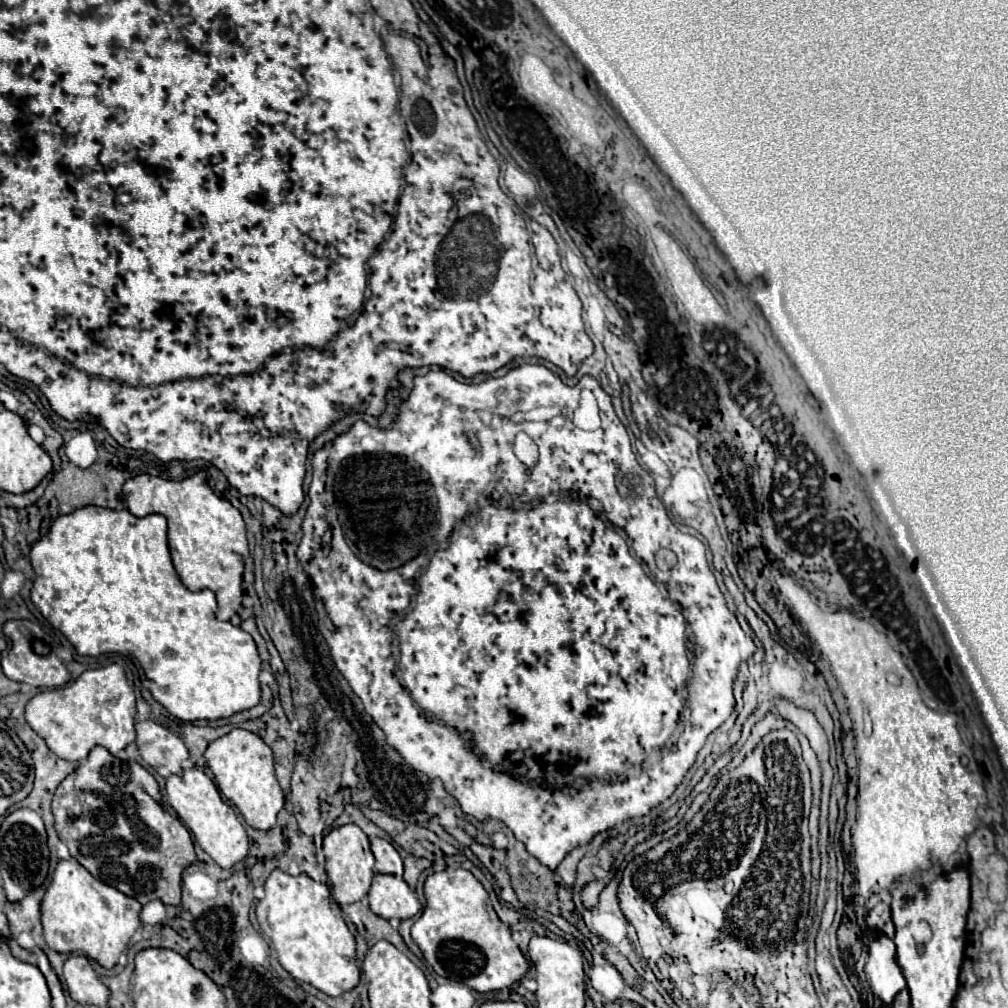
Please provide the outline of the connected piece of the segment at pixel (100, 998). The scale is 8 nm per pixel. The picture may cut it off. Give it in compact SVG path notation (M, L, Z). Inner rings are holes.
M71 955L63 965L63 977L71 999L79 1005L105 1007L109 1001L109 989L99 981L85 955Z

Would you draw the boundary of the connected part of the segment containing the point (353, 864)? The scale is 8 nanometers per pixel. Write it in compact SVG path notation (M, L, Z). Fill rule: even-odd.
M343 825L333 829L323 839L323 853L325 853L325 869L329 881L333 885L333 899L343 907L355 901L361 901L371 885L375 859L369 849L367 835L357 825Z

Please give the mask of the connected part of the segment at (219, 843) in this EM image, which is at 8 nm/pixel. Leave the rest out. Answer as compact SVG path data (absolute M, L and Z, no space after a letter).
M187 767L183 777L171 775L167 779L167 803L175 809L177 817L187 825L187 829L193 833L201 849L221 867L221 869L231 869L235 863L247 857L249 845L247 845L247 833L243 825L237 821L235 811L229 807L229 803L223 801L219 789L215 783L199 769Z

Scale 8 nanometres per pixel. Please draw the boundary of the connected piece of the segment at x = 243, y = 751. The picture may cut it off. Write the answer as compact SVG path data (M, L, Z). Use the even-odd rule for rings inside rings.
M233 729L225 737L219 737L209 743L205 751L205 759L209 769L215 775L215 783L221 793L237 805L247 825L255 829L271 829L275 825L277 813L285 805L283 791L275 779L273 771L273 751L257 733L247 729Z

